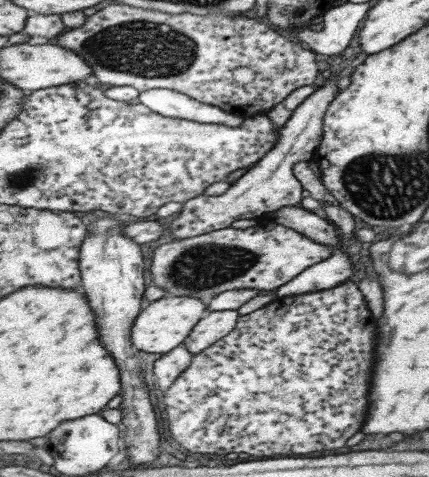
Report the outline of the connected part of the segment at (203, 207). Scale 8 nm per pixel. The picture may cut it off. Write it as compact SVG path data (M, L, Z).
M319 82L315 86L315 92L307 96L291 114L291 118L285 122L281 128L279 140L273 150L269 150L253 168L247 168L247 172L233 182L221 196L197 196L181 204L181 212L177 218L169 224L165 230L165 240L185 240L193 238L199 234L207 234L213 230L223 230L229 228L231 222L235 220L247 220L247 218L257 218L261 220L265 212L279 210L283 206L293 206L301 204L303 198L303 186L295 180L291 174L291 166L299 160L311 160L315 156L315 150L321 144L321 134L323 134L323 116L327 106L335 98L335 82Z

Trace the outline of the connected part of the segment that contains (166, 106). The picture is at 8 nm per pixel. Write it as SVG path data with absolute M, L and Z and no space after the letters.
M155 86L155 90L141 92L137 96L137 102L165 118L179 118L187 122L199 122L199 124L219 124L219 126L231 126L231 128L237 128L239 124L243 124L243 116L229 114L217 106L201 104L175 90L165 90L163 86Z

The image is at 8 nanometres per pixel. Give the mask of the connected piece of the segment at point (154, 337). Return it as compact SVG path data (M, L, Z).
M163 296L161 300L151 302L147 308L139 312L131 328L131 344L137 352L149 354L167 354L181 346L181 342L191 334L191 328L205 316L207 306L203 306L197 298L169 298Z

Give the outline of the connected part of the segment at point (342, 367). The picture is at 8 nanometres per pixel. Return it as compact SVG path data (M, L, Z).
M351 280L327 288L327 290L317 290L317 292L307 292L307 294L295 294L295 296L285 296L285 298L275 298L273 302L265 304L263 308L239 316L235 328L221 338L219 342L211 344L203 352L195 354L189 362L189 366L175 378L175 382L163 392L161 398L161 410L165 410L167 424L169 424L169 434L189 452L195 454L251 454L251 456L299 456L299 454L311 454L311 452L321 452L321 450L333 450L345 444L349 436L353 436L365 416L367 410L367 382L369 382L369 370L371 370L371 354L373 354L373 338L375 338L375 316L367 308L367 302L359 290L359 286Z

